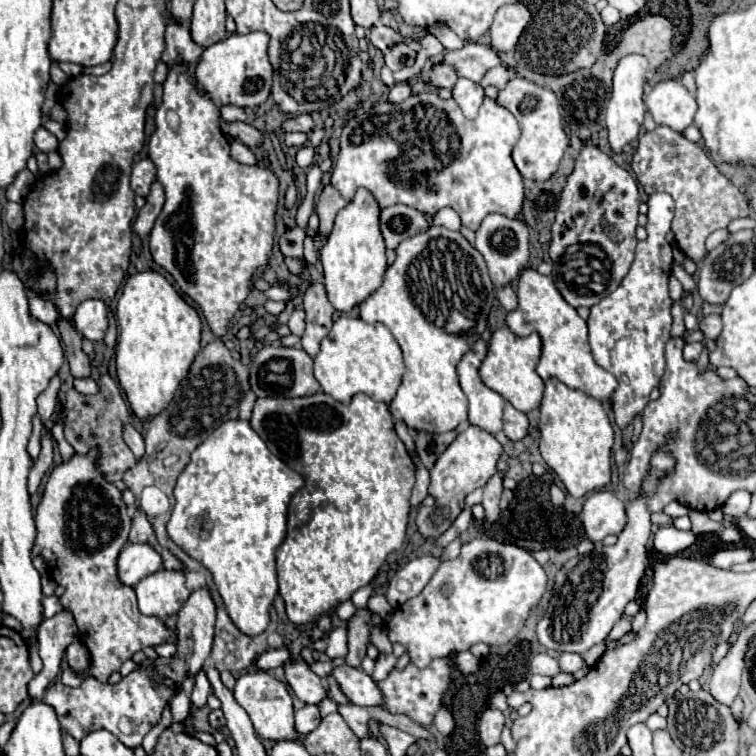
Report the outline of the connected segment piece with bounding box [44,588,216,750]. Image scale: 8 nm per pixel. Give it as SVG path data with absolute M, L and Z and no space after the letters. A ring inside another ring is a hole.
M200 588L190 594L186 604L178 612L176 640L174 640L176 654L172 658L162 658L162 656L146 658L146 662L138 664L138 670L130 672L118 684L100 682L92 676L84 678L84 682L76 688L64 686L62 682L54 682L52 686L46 688L44 702L56 710L62 730L72 738L76 738L78 742L90 732L108 730L124 746L134 750L142 744L142 738L160 722L164 706L182 690L184 678L196 676L204 668L204 662L212 650L214 620L216 620L216 608L212 596L206 588ZM164 678L170 678L174 682L174 688L166 686Z

